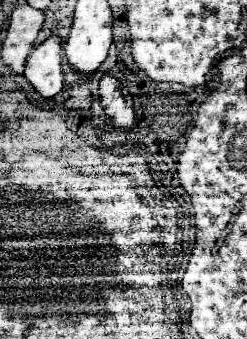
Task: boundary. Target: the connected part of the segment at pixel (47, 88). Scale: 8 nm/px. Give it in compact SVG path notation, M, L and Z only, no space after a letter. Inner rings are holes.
M50 37L34 47L26 59L24 77L28 79L32 89L38 91L44 99L52 99L62 91L62 51L64 45L60 43L60 39Z

